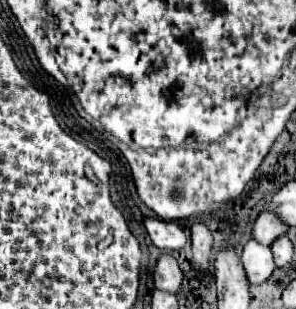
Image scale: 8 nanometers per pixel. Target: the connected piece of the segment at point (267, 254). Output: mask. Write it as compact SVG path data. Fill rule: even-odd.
M251 239L243 249L243 267L247 273L249 283L263 283L267 281L275 271L275 259L269 245L261 245L257 239Z

